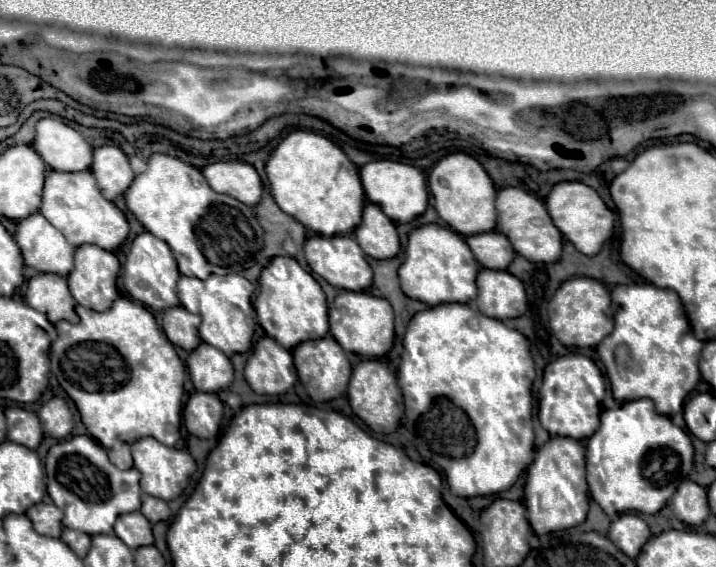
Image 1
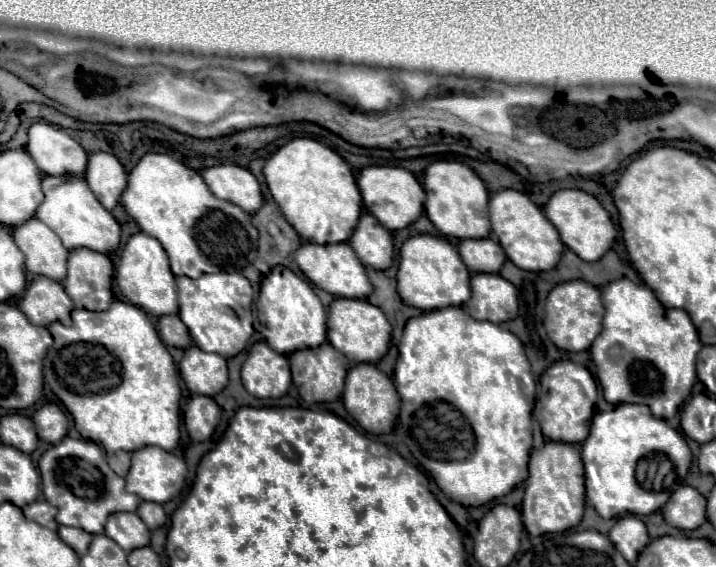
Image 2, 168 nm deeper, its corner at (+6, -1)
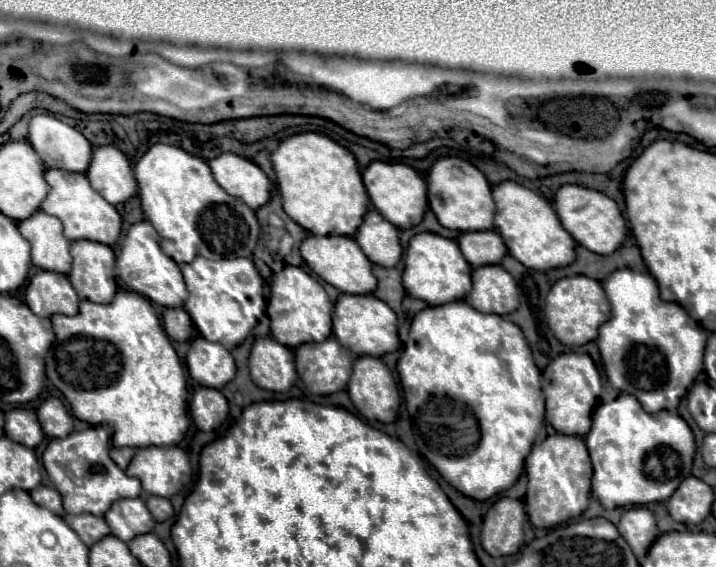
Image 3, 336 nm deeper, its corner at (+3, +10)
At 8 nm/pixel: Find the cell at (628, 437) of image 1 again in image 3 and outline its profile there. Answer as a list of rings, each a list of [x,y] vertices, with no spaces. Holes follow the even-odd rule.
[[[627,393],[619,395],[615,401],[597,407],[591,429],[585,436],[585,443],[593,466],[592,497],[599,499],[605,509],[667,501],[671,493],[679,487],[679,483],[691,475],[695,437],[687,421],[681,419],[677,413],[667,410],[651,415],[641,407],[641,403],[635,397]]]

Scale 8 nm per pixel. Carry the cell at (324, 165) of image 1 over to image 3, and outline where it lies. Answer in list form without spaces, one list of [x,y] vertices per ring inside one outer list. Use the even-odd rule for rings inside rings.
[[[299,133],[285,139],[271,153],[271,161],[283,197],[283,209],[295,223],[313,235],[355,235],[367,213],[369,197],[351,151],[325,135]]]

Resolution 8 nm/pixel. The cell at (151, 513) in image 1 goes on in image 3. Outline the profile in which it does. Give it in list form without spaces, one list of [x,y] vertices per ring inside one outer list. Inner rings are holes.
[[[147,497],[145,499],[151,515],[155,517],[155,521],[167,521],[171,515],[173,515],[173,507],[169,503],[169,499],[163,499],[163,497]]]

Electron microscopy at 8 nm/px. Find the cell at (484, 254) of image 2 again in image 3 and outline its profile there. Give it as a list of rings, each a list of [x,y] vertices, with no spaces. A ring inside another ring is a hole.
[[[497,231],[463,233],[457,239],[457,243],[463,257],[469,261],[471,267],[497,265],[507,253],[507,247],[503,245],[503,239],[499,237]]]

